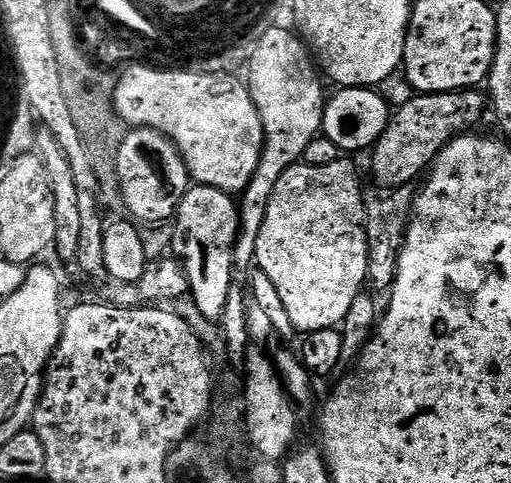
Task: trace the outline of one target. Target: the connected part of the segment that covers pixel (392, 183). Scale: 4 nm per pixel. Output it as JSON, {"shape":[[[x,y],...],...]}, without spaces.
{"shape":[[[478,89],[449,91],[443,95],[415,94],[410,103],[391,114],[389,125],[372,148],[375,181],[385,189],[413,184],[417,175],[421,176],[438,158],[446,144],[477,128],[474,126],[481,121],[482,110],[487,107],[487,96]]]}

